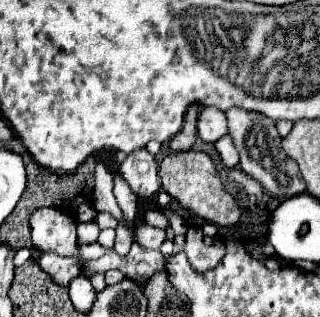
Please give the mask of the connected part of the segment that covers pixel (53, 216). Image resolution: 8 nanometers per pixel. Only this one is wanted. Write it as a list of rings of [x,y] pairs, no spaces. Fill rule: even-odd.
[[[38,208],[30,216],[32,244],[40,252],[54,252],[60,256],[78,258],[76,222],[60,208]]]

